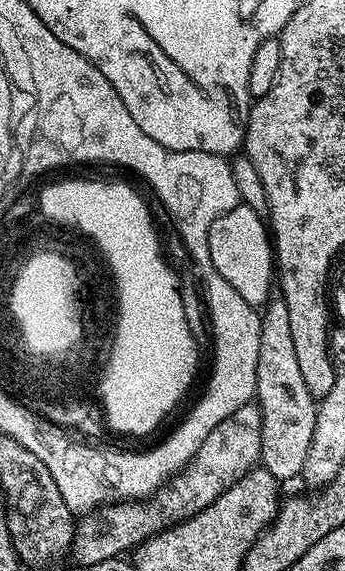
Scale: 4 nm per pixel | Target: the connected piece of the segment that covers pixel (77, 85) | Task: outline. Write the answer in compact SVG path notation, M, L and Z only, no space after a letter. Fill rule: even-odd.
M34 18L32 30L42 37L42 54L36 48L35 35L29 34L26 49L20 52L28 62L29 81L37 90L66 90L66 110L70 110L70 122L74 122L74 126L78 126L78 122L86 126L86 130L82 130L82 134L86 134L82 150L73 150L72 153L78 154L78 158L82 158L82 154L90 154L90 138L94 138L94 158L102 154L102 158L115 158L140 167L142 174L158 186L161 199L170 210L176 211L174 217L182 227L190 250L193 250L194 259L201 268L200 275L206 280L206 286L210 286L209 311L216 331L217 369L214 370L214 382L210 382L210 394L205 394L201 406L194 410L186 426L182 426L182 430L166 442L166 448L160 448L154 454L136 456L115 454L100 446L83 448L76 445L66 458L68 466L52 472L52 480L58 482L60 496L66 498L68 508L75 512L90 512L107 504L149 498L190 463L196 452L200 452L200 444L204 444L208 432L212 432L220 420L228 420L236 408L244 408L244 404L252 401L256 388L256 362L260 360L262 315L210 265L208 228L240 204L236 180L230 171L231 163L221 154L169 150L164 148L164 144L156 144L156 140L141 134L136 120L132 120L128 108L124 108L124 100L120 100L116 88L104 80L102 73L88 59L68 48L64 40L52 36L52 32L46 30L44 20ZM180 202L194 202L192 214L200 220L189 218L185 209L180 208Z

